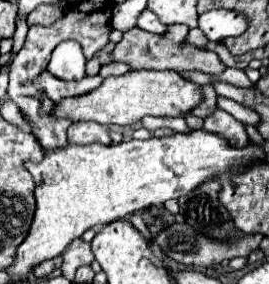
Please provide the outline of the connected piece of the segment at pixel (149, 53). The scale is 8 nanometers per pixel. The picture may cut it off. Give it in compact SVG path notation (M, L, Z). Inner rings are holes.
M171 25L167 35L153 35L153 33L147 33L139 27L135 27L123 35L121 43L115 45L113 59L123 61L123 63L131 65L133 69L173 69L173 71L197 69L197 71L211 73L211 75L223 73L225 65L219 61L219 57L213 51L203 51L193 45L183 45L187 31L189 29L185 25Z

